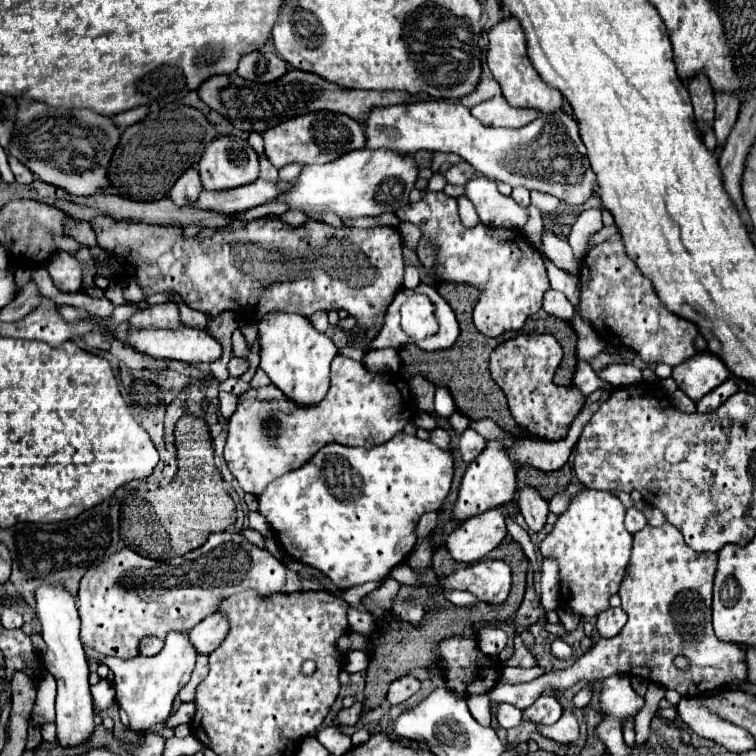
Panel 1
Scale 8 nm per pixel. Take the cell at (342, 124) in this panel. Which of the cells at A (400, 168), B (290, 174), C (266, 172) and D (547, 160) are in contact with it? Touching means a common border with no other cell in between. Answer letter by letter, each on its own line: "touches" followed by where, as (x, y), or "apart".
A: touches (336, 159)
B: touches (291, 163)
C: touches (270, 161)
D: touches (365, 135)

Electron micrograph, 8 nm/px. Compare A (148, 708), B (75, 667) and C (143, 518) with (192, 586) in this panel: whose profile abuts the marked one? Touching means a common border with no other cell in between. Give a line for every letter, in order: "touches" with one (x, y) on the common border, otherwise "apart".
A: touches (120, 658)
B: touches (79, 625)
C: touches (175, 556)

